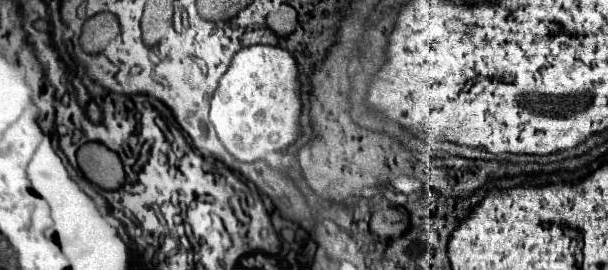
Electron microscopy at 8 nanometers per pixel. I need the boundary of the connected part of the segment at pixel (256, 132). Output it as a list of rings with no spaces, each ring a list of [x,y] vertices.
[[[252,45],[242,47],[228,67],[228,71],[220,77],[218,87],[210,101],[210,121],[218,133],[218,139],[224,147],[244,163],[252,163],[260,159],[262,153],[278,153],[286,149],[298,135],[300,135],[300,83],[298,83],[298,69],[294,57],[272,45]]]

